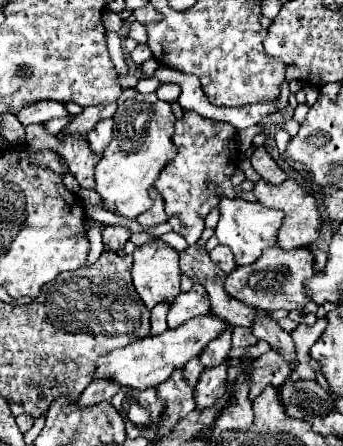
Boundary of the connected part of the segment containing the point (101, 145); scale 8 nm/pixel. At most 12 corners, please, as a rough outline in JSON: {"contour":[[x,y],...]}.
{"contour":[[103,120],[89,132],[87,142],[95,154],[111,142],[113,120]]}

